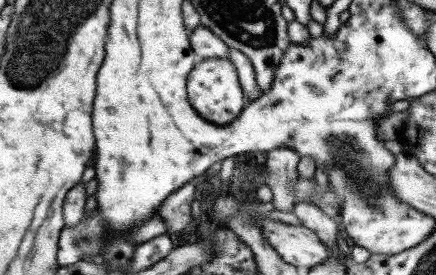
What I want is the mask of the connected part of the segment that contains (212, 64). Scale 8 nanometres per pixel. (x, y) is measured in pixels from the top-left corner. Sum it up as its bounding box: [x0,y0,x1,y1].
[186,59,246,124]

